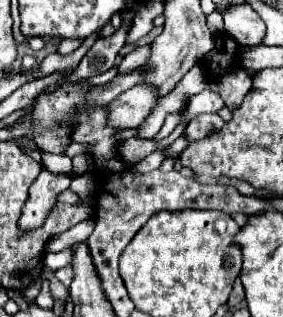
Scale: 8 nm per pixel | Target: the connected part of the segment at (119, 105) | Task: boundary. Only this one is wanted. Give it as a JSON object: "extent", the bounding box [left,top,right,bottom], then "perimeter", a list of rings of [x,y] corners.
{"extent":[109,84,159,128],"perimeter":[[[147,84],[135,86],[115,98],[109,106],[109,120],[115,128],[137,128],[159,102],[159,92]]]}

